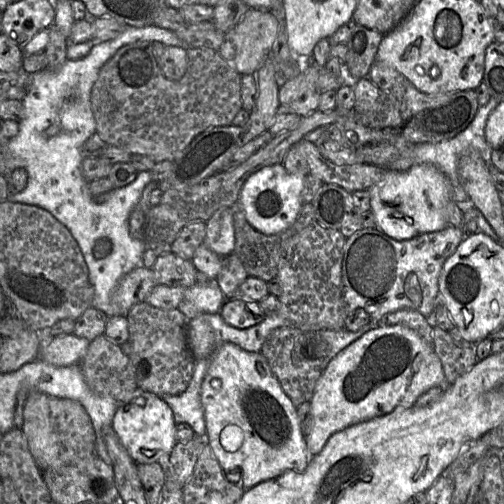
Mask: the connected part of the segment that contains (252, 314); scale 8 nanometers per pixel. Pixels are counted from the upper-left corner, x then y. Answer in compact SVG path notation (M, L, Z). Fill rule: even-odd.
M234 298L226 299L220 309L220 315L225 323L238 329L252 327L265 317L258 302Z

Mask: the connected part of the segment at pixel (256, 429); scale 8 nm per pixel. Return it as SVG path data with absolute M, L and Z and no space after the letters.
M232 343L221 345L214 353L203 379L201 404L206 426L205 442L213 451L227 480L244 490L289 470L303 472L309 465L309 459L313 459L307 451L297 408L281 388L260 352L247 352Z

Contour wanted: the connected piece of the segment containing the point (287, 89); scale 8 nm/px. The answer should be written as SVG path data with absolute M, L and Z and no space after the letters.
M311 64L280 86L278 90L280 105L292 108L301 116L307 116L318 110L322 93L317 89L320 67L323 66Z

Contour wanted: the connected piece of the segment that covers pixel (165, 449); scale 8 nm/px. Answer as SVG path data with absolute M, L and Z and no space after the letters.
M140 388L130 400L118 402L112 427L137 464L163 462L177 443L176 422L170 406L160 396Z

